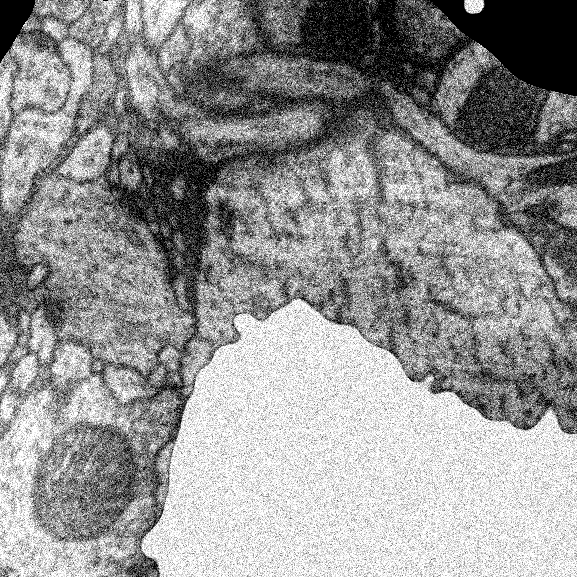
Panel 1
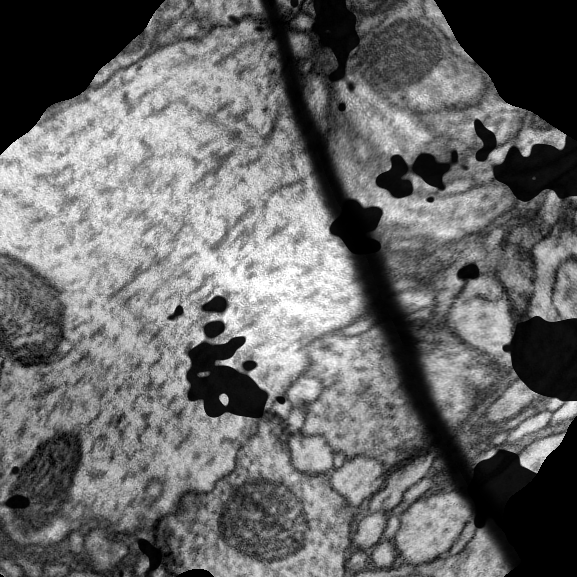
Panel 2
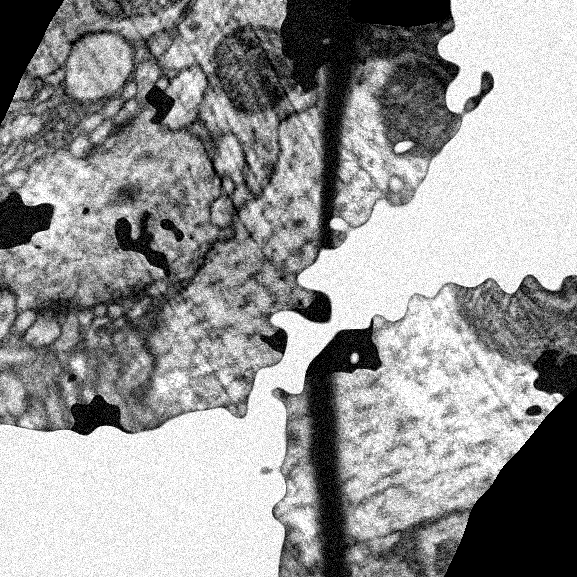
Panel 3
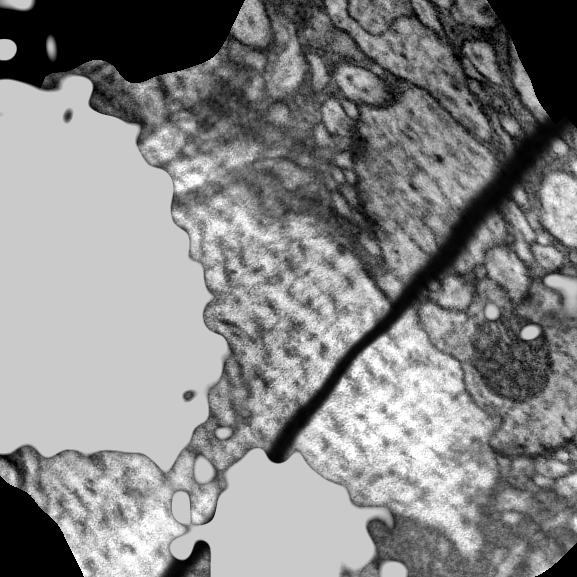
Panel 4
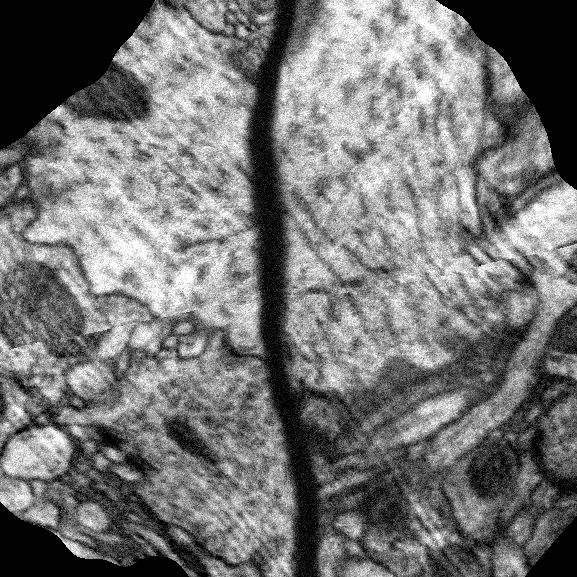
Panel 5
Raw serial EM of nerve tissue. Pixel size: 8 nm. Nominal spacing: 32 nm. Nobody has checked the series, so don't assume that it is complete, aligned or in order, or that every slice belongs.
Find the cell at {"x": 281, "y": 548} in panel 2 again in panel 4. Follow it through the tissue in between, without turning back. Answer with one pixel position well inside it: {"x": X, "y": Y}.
{"x": 528, "y": 368}

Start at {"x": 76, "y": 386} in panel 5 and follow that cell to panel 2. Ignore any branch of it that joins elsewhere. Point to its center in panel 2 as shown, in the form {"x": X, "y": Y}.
{"x": 359, "y": 479}

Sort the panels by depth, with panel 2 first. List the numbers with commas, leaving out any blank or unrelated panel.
2, 1, 4, 3, 5

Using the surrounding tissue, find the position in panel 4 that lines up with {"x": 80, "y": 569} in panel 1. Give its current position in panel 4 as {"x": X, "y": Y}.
{"x": 548, "y": 422}

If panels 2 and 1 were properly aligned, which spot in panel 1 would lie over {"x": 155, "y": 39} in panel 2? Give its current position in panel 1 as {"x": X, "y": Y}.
{"x": 543, "y": 240}

